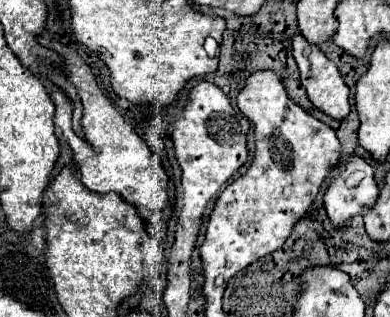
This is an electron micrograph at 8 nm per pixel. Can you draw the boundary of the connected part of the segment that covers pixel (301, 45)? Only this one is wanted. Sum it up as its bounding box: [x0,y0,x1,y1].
[292,35,350,121]

